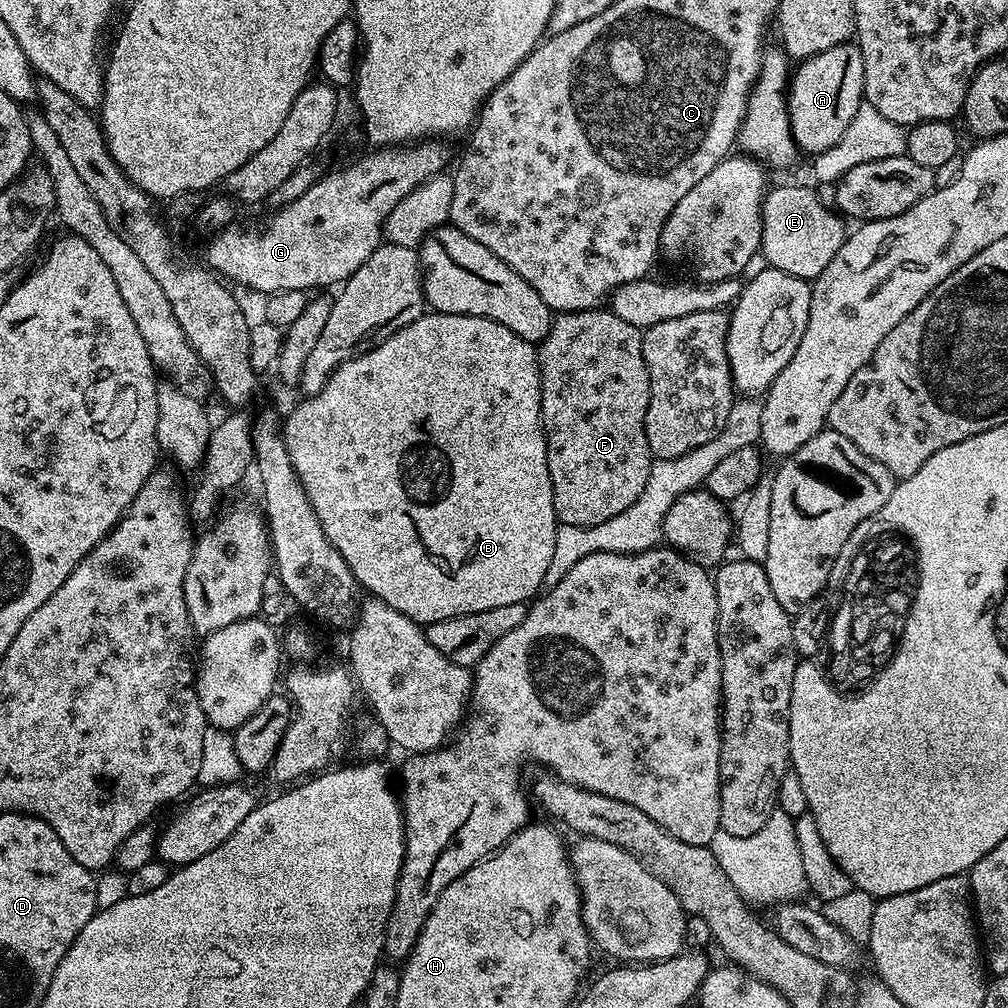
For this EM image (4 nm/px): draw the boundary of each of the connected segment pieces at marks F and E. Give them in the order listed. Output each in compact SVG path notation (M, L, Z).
M603 307L591 308L586 312L561 312L553 319L546 338L538 345L540 361L540 418L544 421L544 434L548 442L548 469L554 494L554 510L560 524L570 526L598 526L598 522L606 522L606 518L614 518L614 514L622 514L630 502L642 494L646 486L646 478L650 478L650 466L654 459L648 439L646 438L646 410L650 406L650 374L646 370L646 358L642 358L641 329L630 326L630 322L622 322Z
M796 184L769 187L762 206L760 252L762 260L764 256L763 263L786 274L794 274L794 278L815 282L822 270L830 266L830 258L834 258L844 245L846 235L845 217L829 208L808 188L799 188Z

